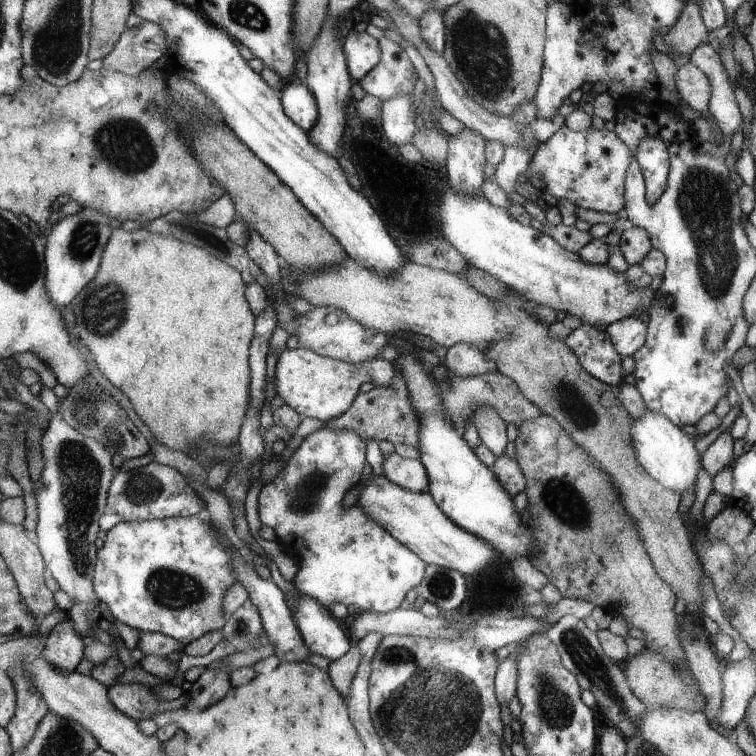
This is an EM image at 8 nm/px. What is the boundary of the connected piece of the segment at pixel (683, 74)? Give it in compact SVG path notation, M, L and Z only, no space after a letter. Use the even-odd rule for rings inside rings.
M690 61L678 67L676 88L683 103L696 112L700 112L701 116L706 119L712 96L712 84L707 74Z

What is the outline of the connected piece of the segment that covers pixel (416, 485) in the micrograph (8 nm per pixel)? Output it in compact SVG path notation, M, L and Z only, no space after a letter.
M395 452L384 457L384 477L414 493L426 493L429 488L428 470L420 459L401 458Z

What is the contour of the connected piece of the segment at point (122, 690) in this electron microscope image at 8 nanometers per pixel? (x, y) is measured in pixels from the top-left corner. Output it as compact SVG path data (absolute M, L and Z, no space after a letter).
M116 683L115 686L108 688L108 694L112 704L136 722L151 720L160 712L181 710L192 701L192 695L185 692L179 699L173 701L160 699L152 688L141 684Z

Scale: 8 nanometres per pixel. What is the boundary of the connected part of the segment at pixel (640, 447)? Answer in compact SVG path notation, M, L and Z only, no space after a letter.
M645 409L644 413L633 420L632 444L637 461L645 468L645 472L660 482L665 488L677 491L680 496L696 482L696 474L700 470L700 456L694 450L694 440L684 434L678 425L674 425L663 413Z

